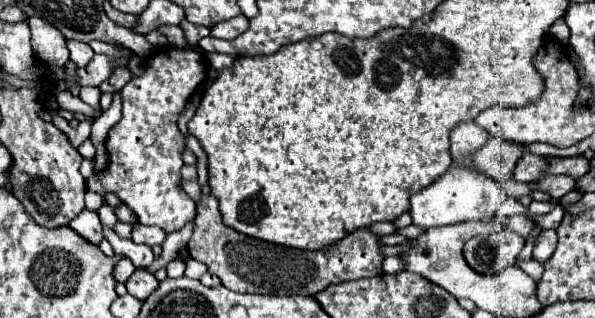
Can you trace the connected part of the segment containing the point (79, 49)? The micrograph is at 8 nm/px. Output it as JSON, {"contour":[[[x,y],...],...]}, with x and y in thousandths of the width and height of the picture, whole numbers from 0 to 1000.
{"contour":[[[114,126],[111,145],[114,145],[114,157],[118,157],[118,189],[128,195],[128,208],[134,208],[134,214],[145,208],[145,201],[155,189],[155,176],[158,176],[155,151],[151,151],[148,138],[141,138],[141,132]]]}

